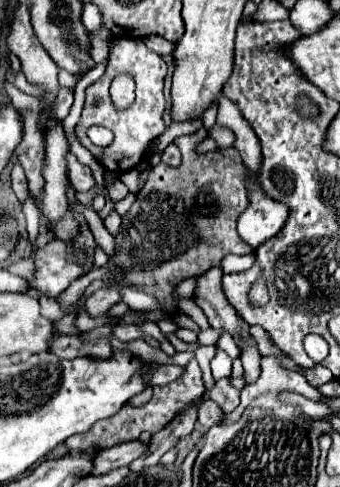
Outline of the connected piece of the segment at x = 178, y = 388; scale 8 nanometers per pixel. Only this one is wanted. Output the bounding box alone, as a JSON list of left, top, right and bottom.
[65,359,205,452]

